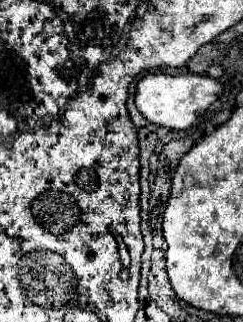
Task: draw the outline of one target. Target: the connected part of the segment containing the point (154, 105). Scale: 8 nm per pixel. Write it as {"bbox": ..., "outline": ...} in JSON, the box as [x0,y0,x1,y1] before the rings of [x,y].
{"bbox":[136,73,222,129],"outline":[[[152,73],[138,81],[136,85],[136,107],[148,119],[150,123],[166,129],[190,129],[196,119],[220,97],[222,85],[216,79],[210,79],[208,75],[164,75],[164,73]]]}

